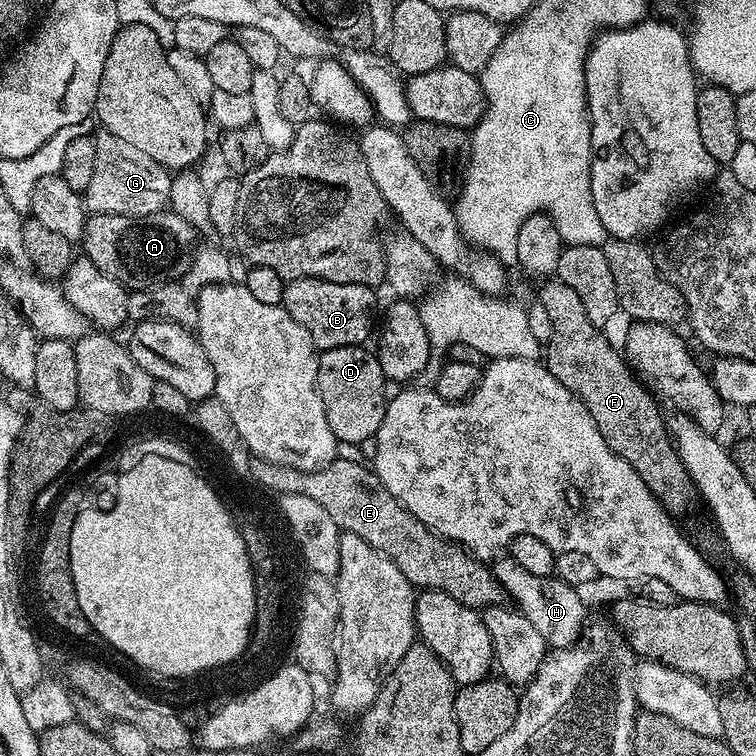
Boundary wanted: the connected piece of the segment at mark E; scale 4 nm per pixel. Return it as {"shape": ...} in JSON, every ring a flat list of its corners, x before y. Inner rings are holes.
{"shape":[[337,458,332,461,327,468,320,468,317,472,303,472,290,466,281,464,271,464,269,460,263,460,260,465,255,467,255,476,258,481,264,480,265,484,271,484,272,491,286,491,290,494,306,494,306,498,314,498,318,506,330,514,334,524,340,527,341,531,354,533,370,546,376,548,380,553,393,560,394,564,400,568,402,574,416,588,428,589,445,593,455,601,461,602,467,608,483,610,491,606,502,606,507,603,508,595,502,585,493,575,493,569,485,562,476,559,475,555,464,548,463,545,445,539,437,535,408,511,382,486,375,471,364,464,359,464,356,460,343,460]]}

